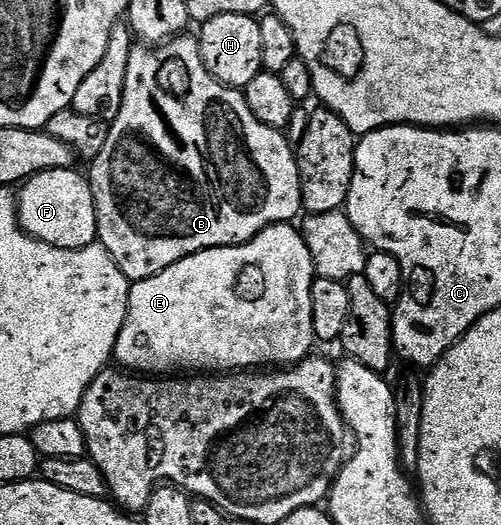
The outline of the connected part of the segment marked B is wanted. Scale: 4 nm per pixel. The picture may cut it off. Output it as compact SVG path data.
M179 35L161 42L157 47L146 43L138 43L130 50L128 59L128 75L124 79L124 99L120 107L120 115L109 122L108 143L104 143L104 151L89 162L88 180L90 190L96 203L96 223L98 224L98 241L101 248L120 267L123 275L131 281L143 281L168 267L172 263L192 256L210 248L224 248L229 245L242 245L257 236L262 229L282 222L293 222L302 208L302 180L298 170L298 158L295 146L283 130L268 127L268 123L260 123L252 109L248 107L245 92L234 89L231 85L220 83L204 67L204 59L200 55L197 36Z

